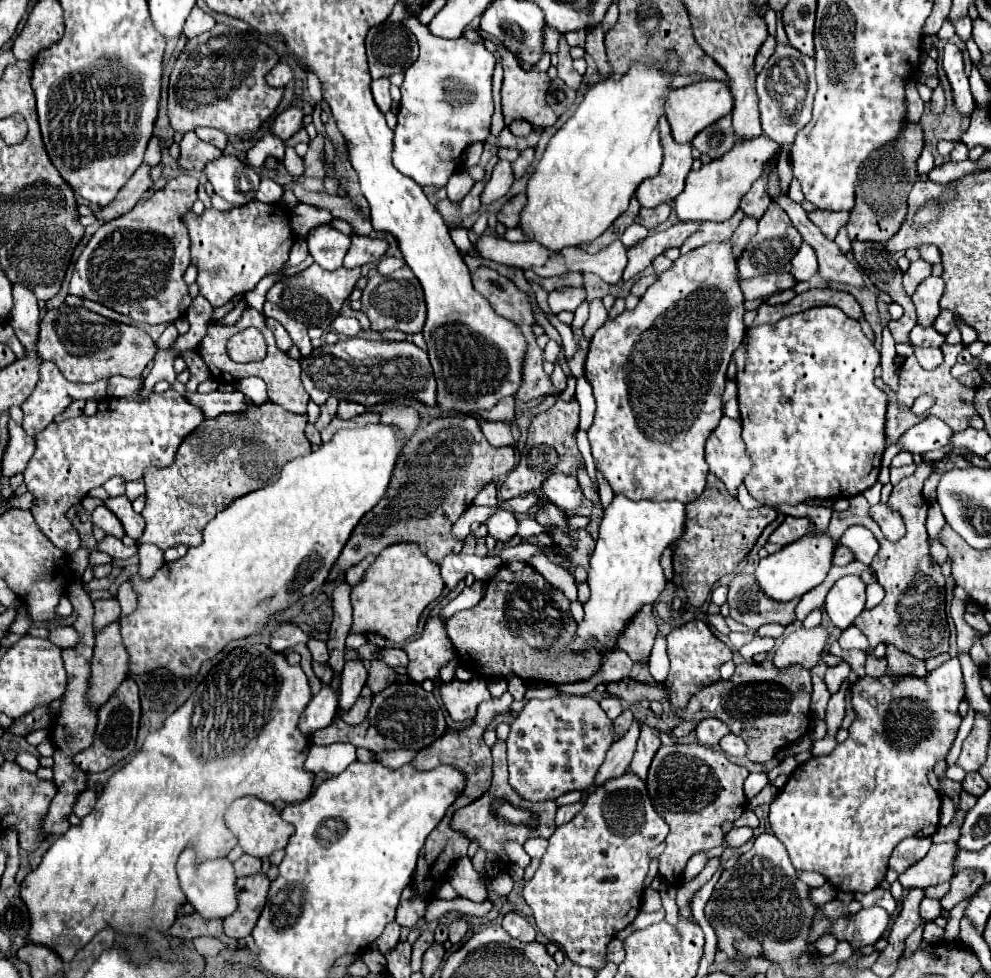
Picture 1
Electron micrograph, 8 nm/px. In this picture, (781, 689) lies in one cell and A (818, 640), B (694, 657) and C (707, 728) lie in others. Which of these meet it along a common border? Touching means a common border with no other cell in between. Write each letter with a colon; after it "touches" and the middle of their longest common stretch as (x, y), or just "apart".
A: touches (789, 667)
B: touches (694, 693)
C: touches (718, 719)

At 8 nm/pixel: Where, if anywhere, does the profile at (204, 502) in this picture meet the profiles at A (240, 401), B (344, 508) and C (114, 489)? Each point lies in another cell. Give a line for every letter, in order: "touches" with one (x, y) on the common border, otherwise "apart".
A: touches (229, 413)
B: touches (247, 493)
C: touches (116, 496)

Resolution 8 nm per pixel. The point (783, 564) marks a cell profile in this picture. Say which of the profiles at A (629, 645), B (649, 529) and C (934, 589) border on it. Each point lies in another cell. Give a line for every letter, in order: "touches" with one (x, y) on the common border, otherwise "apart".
A: apart
B: apart
C: touches (831, 535)

